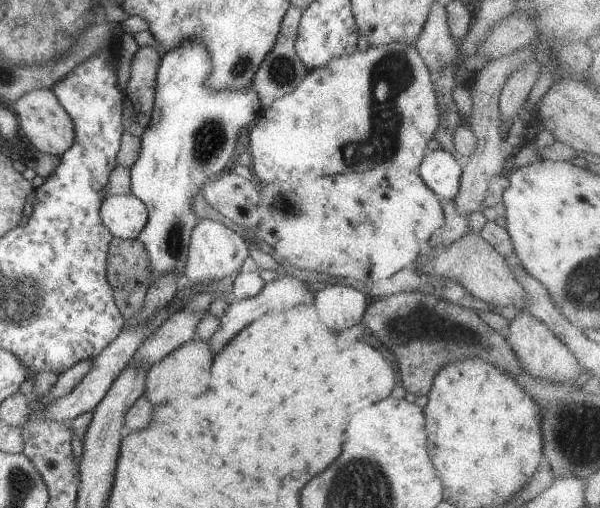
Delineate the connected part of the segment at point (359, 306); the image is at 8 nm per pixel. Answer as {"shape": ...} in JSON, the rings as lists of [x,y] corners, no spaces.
{"shape":[[[329,284],[315,293],[312,305],[326,326],[334,331],[345,331],[360,323],[369,306],[369,299],[355,284]]]}

